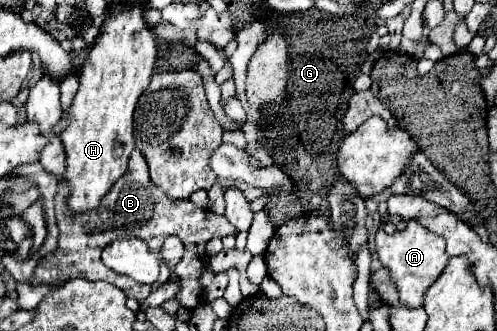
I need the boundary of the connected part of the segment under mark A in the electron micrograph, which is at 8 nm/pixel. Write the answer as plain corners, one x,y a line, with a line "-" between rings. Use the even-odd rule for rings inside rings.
415,220
407,222
403,230
397,230
393,234
387,234
383,230
375,236
375,250
379,262
389,270
391,282
397,286
399,300
407,308
421,308
423,306
423,294
425,290
441,276
445,270
449,256
445,252
445,240
441,236
431,234

